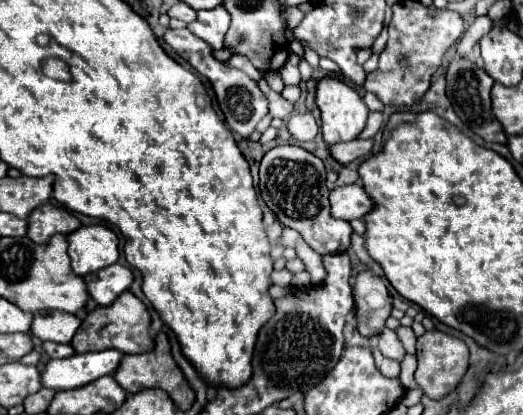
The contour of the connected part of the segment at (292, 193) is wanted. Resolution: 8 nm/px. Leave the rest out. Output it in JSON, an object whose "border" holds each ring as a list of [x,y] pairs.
{"border":[[[277,145],[265,153],[259,167],[259,177],[261,199],[277,215],[281,225],[299,231],[305,243],[309,243],[321,255],[341,253],[349,247],[353,229],[347,221],[331,215],[329,189],[325,187],[327,171],[317,155],[297,145]]]}

